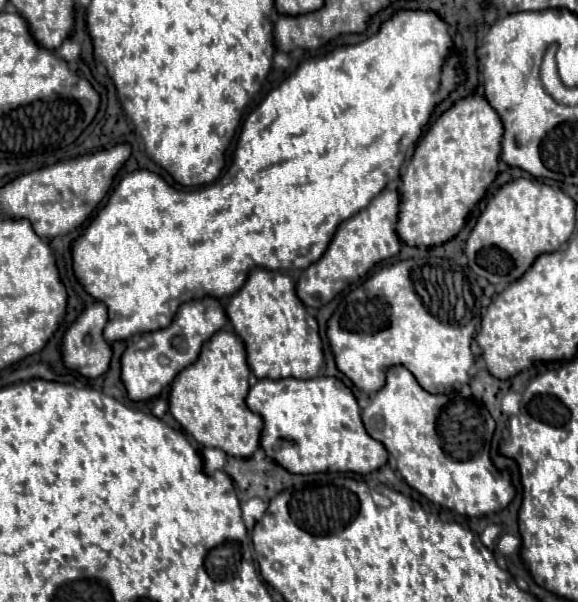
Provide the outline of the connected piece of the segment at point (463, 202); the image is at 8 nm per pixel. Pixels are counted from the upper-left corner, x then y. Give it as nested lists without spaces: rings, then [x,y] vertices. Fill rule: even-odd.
[[[484,96],[462,98],[434,120],[400,178],[396,234],[402,244],[440,246],[460,232],[470,208],[498,174],[502,132],[502,122]]]

